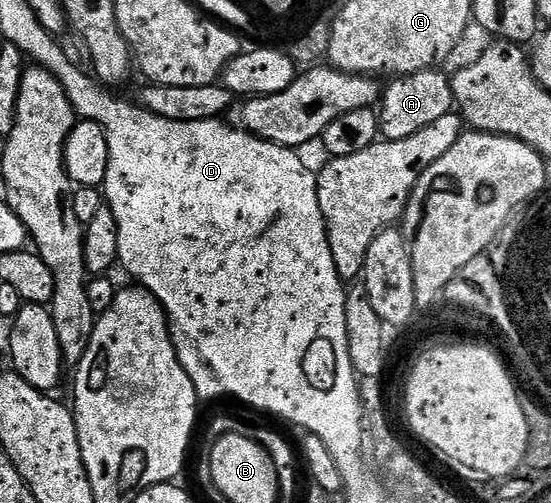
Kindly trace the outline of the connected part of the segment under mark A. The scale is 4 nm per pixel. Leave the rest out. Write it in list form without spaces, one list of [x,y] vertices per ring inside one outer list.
[[[436,67],[396,76],[392,80],[395,82],[382,90],[382,98],[377,105],[382,140],[409,139],[409,135],[417,135],[417,131],[429,127],[429,123],[442,119],[456,108],[451,77],[441,70],[442,68]]]

